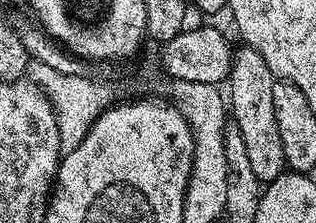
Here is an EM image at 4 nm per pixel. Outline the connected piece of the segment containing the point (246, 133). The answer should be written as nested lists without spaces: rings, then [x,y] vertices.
[[[241,45],[239,49],[232,55],[232,68],[226,79],[230,118],[238,124],[238,132],[242,132],[254,176],[260,183],[267,184],[286,170],[282,136],[278,136],[278,120],[274,120],[274,84],[277,79],[270,72],[266,60],[262,60],[262,56],[254,52],[254,48]]]

